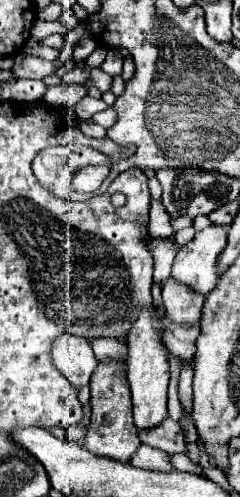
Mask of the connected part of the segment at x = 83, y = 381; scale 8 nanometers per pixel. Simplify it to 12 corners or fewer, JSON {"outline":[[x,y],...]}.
{"outline":[[60,334],[52,360],[74,388],[88,386],[96,356],[86,338]]}

